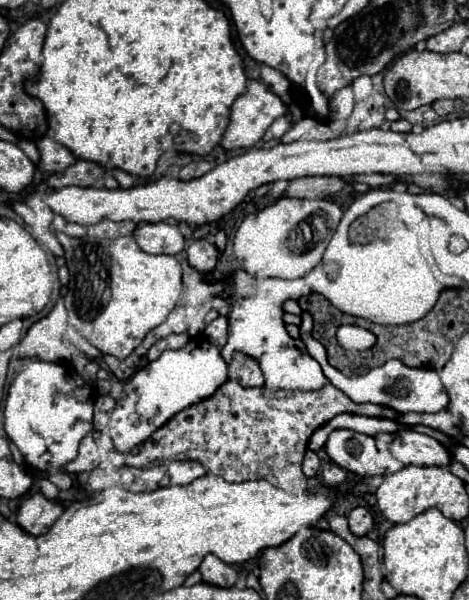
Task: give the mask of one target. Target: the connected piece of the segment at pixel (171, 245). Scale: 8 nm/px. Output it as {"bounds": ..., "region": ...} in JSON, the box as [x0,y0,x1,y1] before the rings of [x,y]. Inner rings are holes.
{"bounds":[134,222,186,254],"region":[[[174,222],[142,224],[134,230],[138,246],[148,254],[180,254],[186,246],[182,232]]]}

